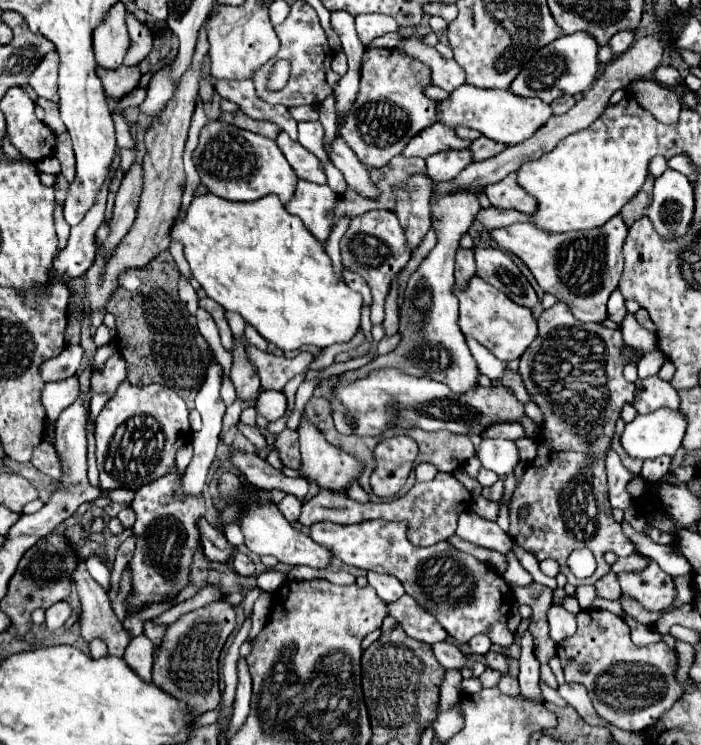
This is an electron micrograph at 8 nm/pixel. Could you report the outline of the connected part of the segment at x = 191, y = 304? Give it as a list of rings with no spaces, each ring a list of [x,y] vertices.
[[[180,276],[178,280],[178,288],[180,288],[180,300],[186,304],[186,308],[194,314],[198,310],[198,296],[196,296],[196,290],[190,286],[188,278]]]

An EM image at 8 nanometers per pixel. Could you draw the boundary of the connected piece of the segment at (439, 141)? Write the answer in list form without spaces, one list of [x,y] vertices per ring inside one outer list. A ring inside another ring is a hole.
[[[434,124],[432,128],[426,128],[418,136],[414,136],[408,146],[404,148],[402,156],[418,156],[428,158],[436,152],[448,152],[448,150],[464,150],[472,144],[472,140],[462,140],[452,128],[446,128],[446,124]]]

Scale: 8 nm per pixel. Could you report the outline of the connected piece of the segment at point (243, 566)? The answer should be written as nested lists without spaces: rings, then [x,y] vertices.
[[[238,552],[234,556],[232,566],[234,566],[234,572],[240,574],[240,576],[254,576],[254,562],[246,554],[242,554],[242,552]]]

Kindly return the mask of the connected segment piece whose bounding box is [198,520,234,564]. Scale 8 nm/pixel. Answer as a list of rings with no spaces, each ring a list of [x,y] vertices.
[[[200,520],[198,528],[200,528],[206,558],[212,562],[228,564],[228,560],[234,556],[234,546],[226,540],[226,536],[222,532],[218,532],[216,528],[212,528],[206,520]]]

